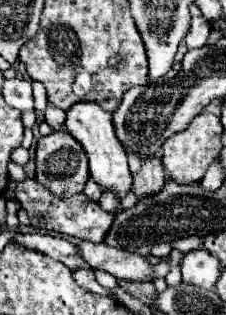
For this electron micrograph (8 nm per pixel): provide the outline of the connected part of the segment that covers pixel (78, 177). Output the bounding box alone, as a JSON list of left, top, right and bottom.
[36,128,88,198]

